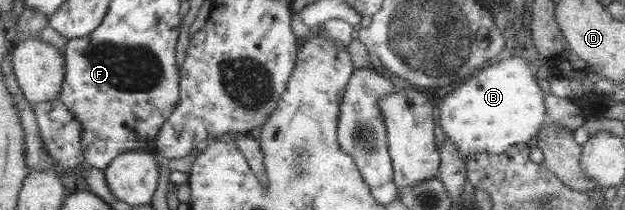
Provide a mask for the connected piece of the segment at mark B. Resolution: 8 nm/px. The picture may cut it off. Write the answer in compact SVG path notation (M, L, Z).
M516 54L467 78L439 104L439 125L444 136L458 145L464 157L476 153L502 154L509 146L528 142L545 123L543 92L534 77L526 58Z

